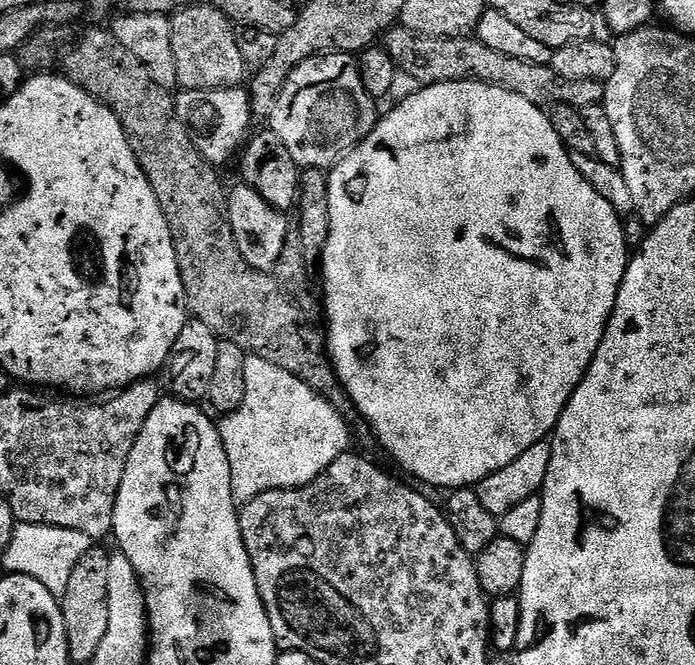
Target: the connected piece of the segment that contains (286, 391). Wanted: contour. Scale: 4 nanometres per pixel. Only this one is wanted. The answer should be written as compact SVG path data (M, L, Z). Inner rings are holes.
M257 356L247 357L245 376L245 401L218 424L230 462L232 497L240 506L266 490L301 488L350 448L349 421L306 382Z

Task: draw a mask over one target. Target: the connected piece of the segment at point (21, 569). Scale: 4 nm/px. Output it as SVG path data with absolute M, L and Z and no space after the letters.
M17 523L12 531L10 542L3 548L5 573L13 576L35 578L50 590L57 598L66 594L66 586L70 583L70 574L74 574L74 566L94 547L94 541L82 530L62 530L58 526L42 526L41 524Z

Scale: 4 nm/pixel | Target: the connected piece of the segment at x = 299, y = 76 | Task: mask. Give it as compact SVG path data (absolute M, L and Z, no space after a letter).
M325 52L322 56L315 56L306 62L302 62L302 66L298 66L290 74L290 78L286 82L286 86L282 90L282 94L278 98L278 106L274 106L274 114L270 121L270 130L278 138L282 138L282 146L286 146L286 150L290 150L290 158L294 158L296 165L301 168L322 168L331 170L344 159L348 153L354 151L358 145L374 130L378 119L377 101L373 100L370 94L366 94L366 86L362 86L362 74L360 73L360 61L353 53L350 52Z

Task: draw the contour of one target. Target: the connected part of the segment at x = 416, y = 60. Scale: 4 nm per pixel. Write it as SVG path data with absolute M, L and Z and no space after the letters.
M397 26L389 28L384 33L382 46L397 64L399 71L418 78L421 86L477 80L483 84L498 86L502 90L510 90L510 94L518 94L521 98L526 98L526 102L534 102L541 106L565 104L582 109L604 103L605 85L601 81L564 80L562 74L558 74L547 64L521 62L518 58L509 58L506 54L498 54L498 50L490 50L490 46L475 38L430 38L414 34L403 26Z

